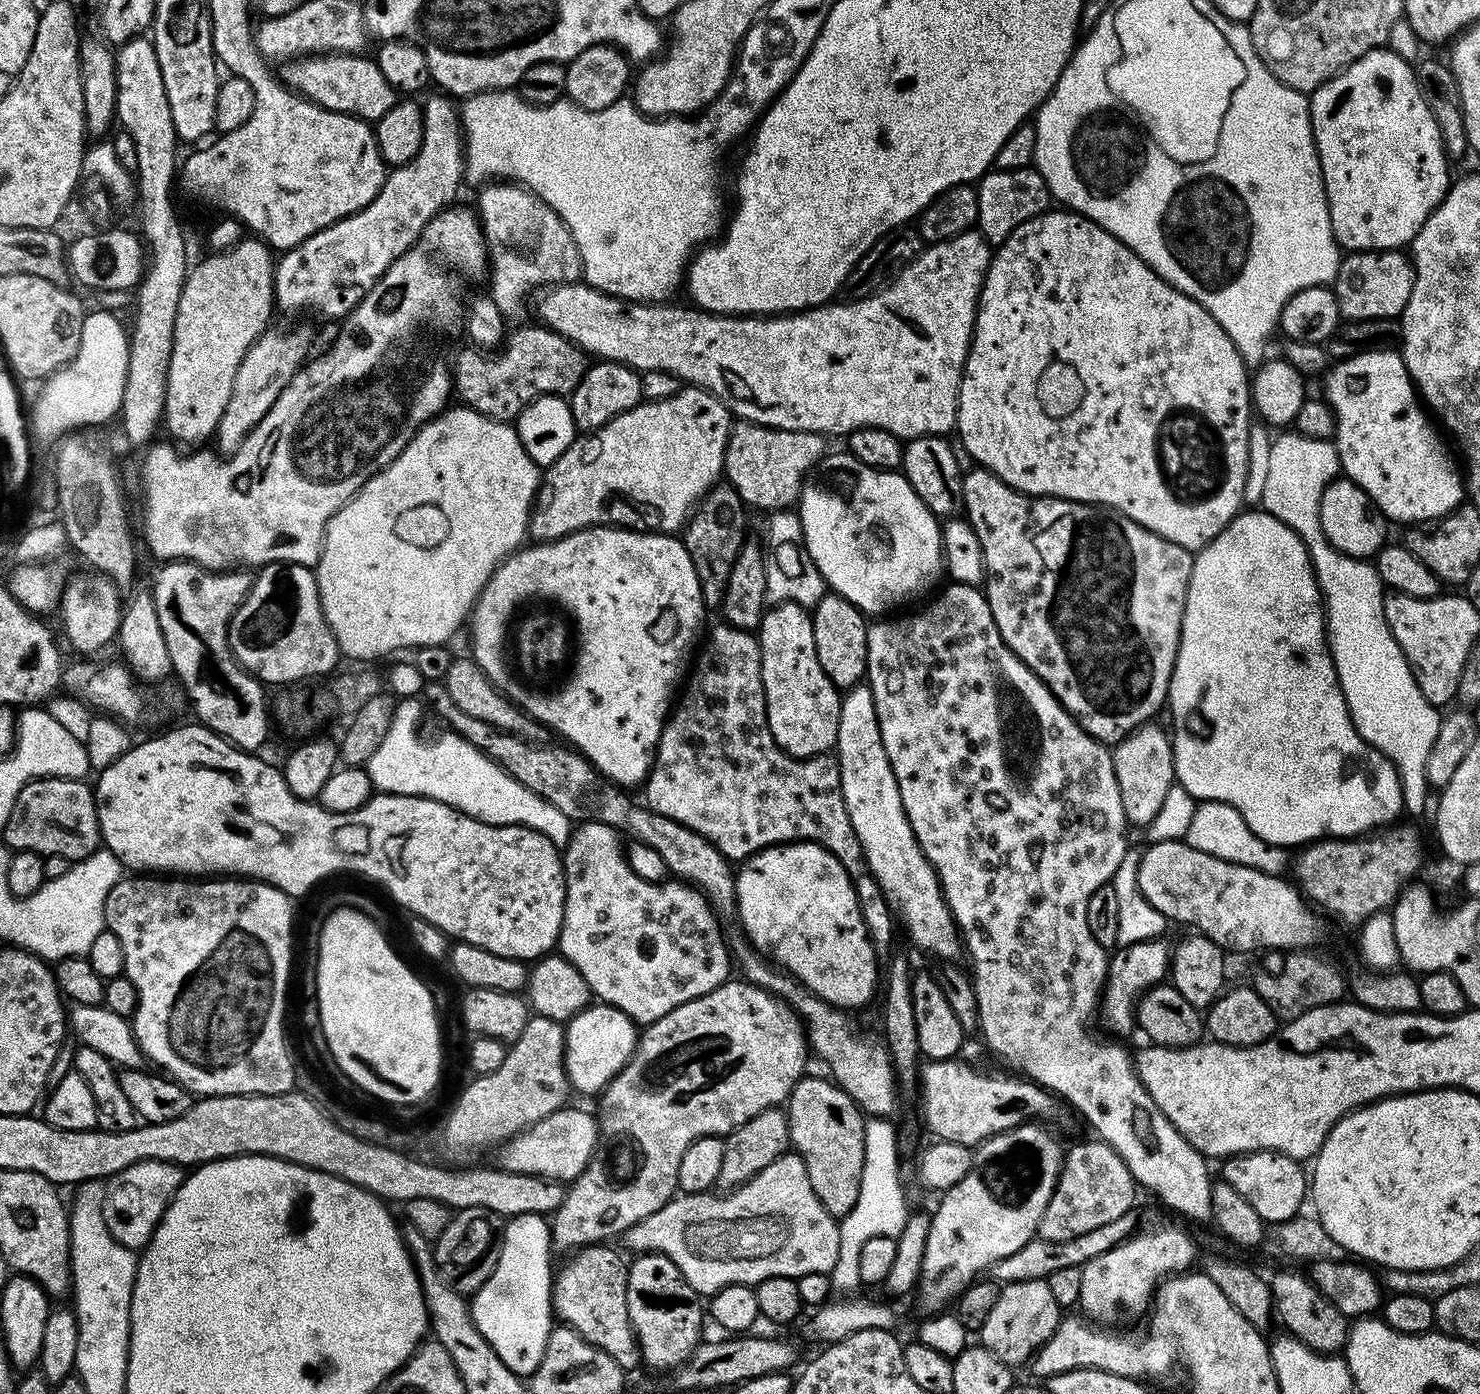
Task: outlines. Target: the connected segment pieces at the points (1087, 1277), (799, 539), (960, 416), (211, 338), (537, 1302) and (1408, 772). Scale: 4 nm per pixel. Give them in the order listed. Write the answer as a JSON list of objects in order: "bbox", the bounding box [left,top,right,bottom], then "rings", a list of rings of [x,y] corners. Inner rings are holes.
[{"bbox":[1078,1228,1196,1322],"rings":[[[1160,1228],[1157,1232],[1144,1232],[1141,1231],[1139,1234],[1134,1234],[1130,1239],[1124,1241],[1123,1244],[1119,1244],[1117,1248],[1111,1248],[1110,1250],[1106,1250],[1106,1254],[1098,1254],[1098,1258],[1094,1258],[1090,1262],[1086,1262],[1084,1267],[1081,1268],[1081,1292],[1080,1299],[1078,1303],[1079,1310],[1085,1312],[1083,1315],[1087,1317],[1089,1321],[1092,1322],[1108,1322],[1104,1320],[1112,1319],[1116,1320],[1120,1315],[1123,1314],[1124,1308],[1128,1312],[1144,1312],[1147,1313],[1149,1311],[1150,1305],[1152,1303],[1152,1297],[1156,1295],[1157,1287],[1162,1280],[1168,1279],[1170,1276],[1175,1276],[1177,1274],[1183,1274],[1189,1269],[1193,1267],[1192,1264],[1196,1260],[1196,1244],[1191,1240],[1190,1237],[1187,1236],[1186,1233],[1183,1232],[1180,1228]]]},{"bbox":[764,510,826,610],"rings":[[[781,510],[771,517],[772,520],[764,528],[764,565],[766,566],[767,603],[800,604],[809,610],[826,594],[826,585],[818,566],[810,558],[804,548],[804,531],[800,525],[799,515],[788,510]]]},{"bbox":[955,210,1254,550],"rings":[[[1071,210],[1059,211],[1046,211],[1041,216],[1030,218],[1025,224],[1018,226],[1018,230],[1014,230],[1004,239],[1003,244],[999,245],[993,251],[992,259],[988,261],[988,272],[984,276],[984,284],[980,288],[980,302],[976,306],[976,325],[972,327],[972,344],[968,348],[968,357],[964,363],[964,377],[960,380],[960,397],[956,403],[955,431],[957,433],[960,432],[960,440],[964,443],[965,450],[976,459],[975,463],[979,467],[987,468],[999,480],[1006,482],[1018,492],[1023,492],[1028,496],[1054,496],[1058,500],[1077,500],[1079,504],[1091,504],[1093,506],[1110,508],[1113,512],[1120,512],[1122,515],[1130,517],[1135,524],[1140,524],[1146,530],[1150,530],[1155,536],[1161,536],[1169,544],[1180,544],[1183,548],[1189,550],[1205,548],[1232,519],[1240,515],[1242,505],[1245,503],[1244,491],[1246,490],[1246,470],[1248,469],[1248,429],[1250,427],[1250,421],[1254,416],[1252,397],[1250,395],[1249,365],[1245,364],[1243,358],[1238,354],[1234,342],[1226,334],[1226,330],[1222,330],[1222,326],[1218,326],[1218,322],[1214,322],[1212,315],[1201,304],[1194,302],[1194,298],[1182,294],[1174,286],[1167,284],[1154,269],[1146,262],[1142,262],[1142,258],[1138,258],[1138,254],[1134,254],[1134,250],[1130,250],[1130,246],[1118,242],[1118,238],[1114,238],[1114,234],[1102,230],[1102,226],[1098,226],[1093,220],[1088,220],[1086,217],[1080,215],[1079,212],[1073,212]],[[1177,410],[1187,410],[1208,416],[1208,420],[1216,423],[1220,427],[1220,432],[1226,434],[1228,480],[1224,484],[1224,492],[1220,492],[1220,496],[1216,496],[1216,500],[1208,500],[1208,504],[1200,504],[1200,508],[1183,508],[1182,505],[1176,504],[1176,500],[1172,500],[1172,496],[1168,496],[1168,492],[1164,492],[1164,484],[1160,484],[1160,472],[1156,472],[1156,460],[1152,460],[1152,436],[1156,436],[1156,424],[1160,424],[1160,416],[1165,416],[1165,414],[1170,414]]]},{"bbox":[162,238,274,446],"rings":[[[241,238],[233,248],[226,249],[225,252],[212,252],[205,260],[200,260],[191,265],[188,270],[188,277],[184,279],[182,286],[182,298],[178,298],[178,314],[174,318],[174,346],[170,354],[168,363],[168,378],[166,382],[166,398],[164,399],[164,414],[162,417],[163,427],[168,427],[168,432],[173,436],[173,441],[181,440],[188,446],[196,446],[199,440],[204,440],[213,435],[230,402],[230,390],[234,390],[234,374],[238,374],[238,366],[242,366],[242,358],[246,358],[246,350],[258,339],[269,327],[268,319],[274,313],[274,297],[272,295],[272,274],[274,271],[274,252],[263,240],[259,238]]]},{"bbox":[470,1214,554,1378],"rings":[[[522,1214],[513,1216],[504,1225],[504,1241],[500,1247],[498,1266],[494,1266],[494,1274],[474,1293],[470,1300],[472,1320],[478,1326],[482,1338],[494,1346],[498,1358],[510,1366],[510,1370],[521,1378],[531,1377],[538,1362],[542,1362],[542,1354],[546,1350],[546,1342],[554,1327],[552,1311],[552,1281],[554,1279],[554,1264],[552,1268],[554,1249],[550,1224],[547,1219],[538,1214]]]},{"bbox":[1261,432,1441,816],"rings":[[[1290,432],[1271,441],[1268,447],[1266,481],[1263,487],[1261,507],[1263,511],[1278,518],[1290,526],[1306,546],[1312,559],[1312,573],[1324,598],[1324,615],[1328,634],[1328,648],[1332,651],[1332,661],[1336,667],[1336,678],[1342,686],[1350,718],[1358,734],[1375,748],[1380,755],[1387,758],[1400,776],[1400,789],[1404,812],[1407,815],[1420,816],[1428,804],[1430,789],[1426,778],[1426,757],[1430,755],[1430,746],[1434,746],[1434,737],[1438,734],[1441,713],[1418,690],[1412,668],[1406,662],[1390,626],[1386,622],[1384,598],[1386,589],[1376,573],[1375,563],[1368,560],[1355,560],[1345,552],[1338,551],[1326,538],[1322,530],[1321,500],[1327,486],[1340,472],[1340,457],[1335,445],[1329,440],[1310,439],[1300,433]]]}]

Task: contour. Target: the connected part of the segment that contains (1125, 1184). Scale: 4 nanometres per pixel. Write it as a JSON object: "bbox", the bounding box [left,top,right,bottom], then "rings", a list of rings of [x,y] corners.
{"bbox":[1042,1138,1138,1242],"rings":[[[1099,1138],[1091,1139],[1085,1144],[1076,1144],[1067,1149],[1064,1167],[1060,1169],[1060,1180],[1050,1198],[1050,1206],[1046,1206],[1046,1214],[1042,1221],[1042,1236],[1045,1240],[1062,1242],[1066,1238],[1086,1234],[1086,1230],[1106,1226],[1106,1222],[1114,1222],[1114,1218],[1122,1218],[1122,1214],[1133,1211],[1132,1203],[1136,1200],[1136,1192],[1138,1193],[1136,1179],[1130,1174],[1126,1162],[1118,1158],[1118,1154],[1109,1144],[1105,1144]]]}

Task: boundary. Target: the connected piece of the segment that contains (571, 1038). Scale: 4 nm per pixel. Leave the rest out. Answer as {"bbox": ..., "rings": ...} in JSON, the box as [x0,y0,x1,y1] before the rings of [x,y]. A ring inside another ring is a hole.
{"bbox":[564,1002,637,1097],"rings":[[[596,1002],[583,1008],[575,1018],[567,1021],[564,1029],[564,1069],[568,1075],[571,1091],[573,1093],[581,1092],[584,1096],[594,1095],[593,1097],[603,1093],[604,1089],[608,1087],[608,1083],[624,1069],[628,1059],[632,1057],[637,1039],[637,1025],[633,1024],[630,1017],[622,1010],[611,1008],[603,1002]]]}

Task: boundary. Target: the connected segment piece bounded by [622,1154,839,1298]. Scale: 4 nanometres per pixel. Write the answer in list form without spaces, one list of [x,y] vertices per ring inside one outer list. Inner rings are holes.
[[[795,1154],[779,1156],[774,1162],[770,1162],[770,1166],[766,1166],[758,1174],[754,1174],[752,1178],[741,1184],[740,1187],[731,1189],[727,1194],[712,1195],[711,1191],[693,1192],[691,1194],[680,1194],[675,1198],[669,1199],[668,1203],[654,1210],[648,1217],[644,1217],[636,1225],[630,1226],[628,1231],[622,1236],[622,1242],[624,1242],[626,1247],[633,1248],[633,1253],[661,1252],[663,1256],[670,1258],[670,1262],[674,1262],[674,1266],[678,1266],[682,1278],[686,1278],[689,1286],[704,1298],[711,1298],[716,1295],[718,1290],[722,1290],[726,1286],[734,1286],[735,1284],[755,1286],[766,1278],[774,1278],[775,1276],[795,1278],[802,1274],[814,1274],[815,1272],[829,1273],[832,1271],[834,1264],[838,1262],[839,1223],[837,1217],[830,1215],[822,1206],[822,1202],[818,1202],[818,1194],[814,1194],[814,1186],[810,1186],[810,1174],[806,1174],[806,1166],[800,1156]]]

